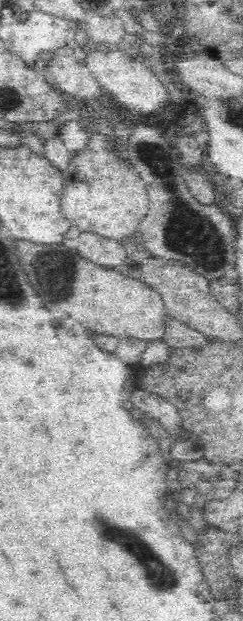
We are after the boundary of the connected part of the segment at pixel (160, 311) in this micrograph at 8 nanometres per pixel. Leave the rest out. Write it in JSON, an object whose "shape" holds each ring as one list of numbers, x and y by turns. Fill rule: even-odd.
{"shape":[[78,261,74,267,76,271,72,281,72,295,62,301,49,301,49,304,44,305,50,311,48,319,56,317,58,327,78,325,96,333,134,337,146,343,164,340,167,331,166,308,159,293,142,281,124,277,112,269,102,269,90,261],[66,313,69,315,67,318]]}

